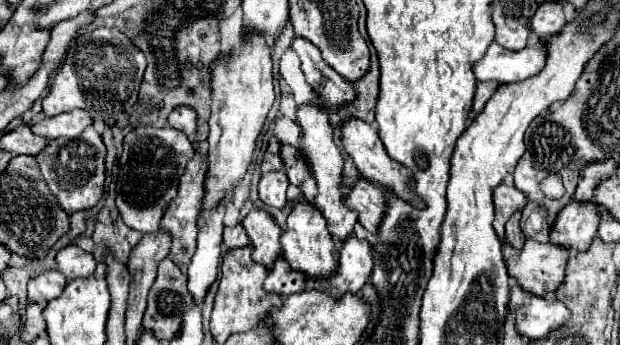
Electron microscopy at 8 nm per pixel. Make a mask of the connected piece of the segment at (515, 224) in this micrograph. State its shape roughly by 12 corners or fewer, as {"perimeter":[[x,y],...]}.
{"perimeter":[[521,211],[507,223],[507,243],[521,251],[525,235],[519,227]]}

